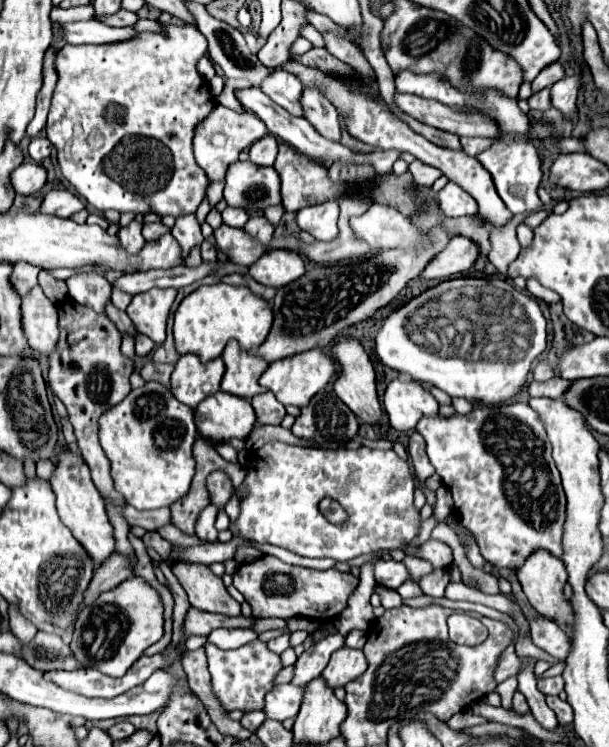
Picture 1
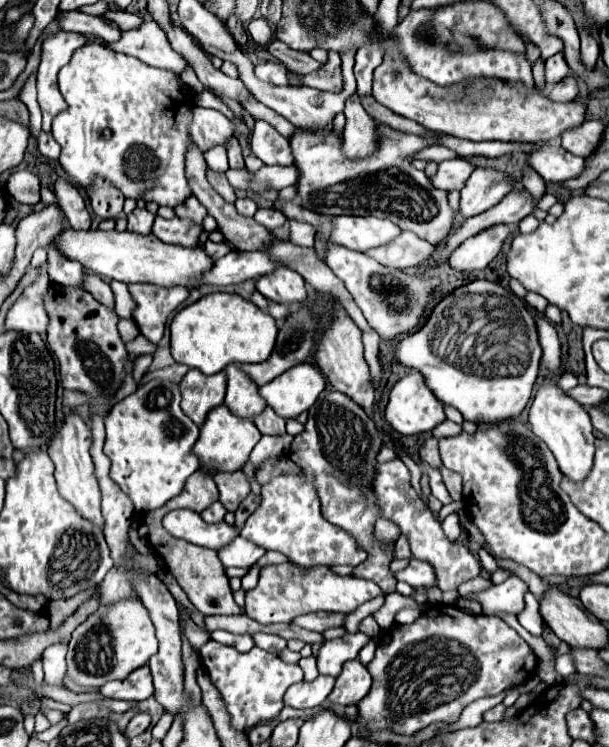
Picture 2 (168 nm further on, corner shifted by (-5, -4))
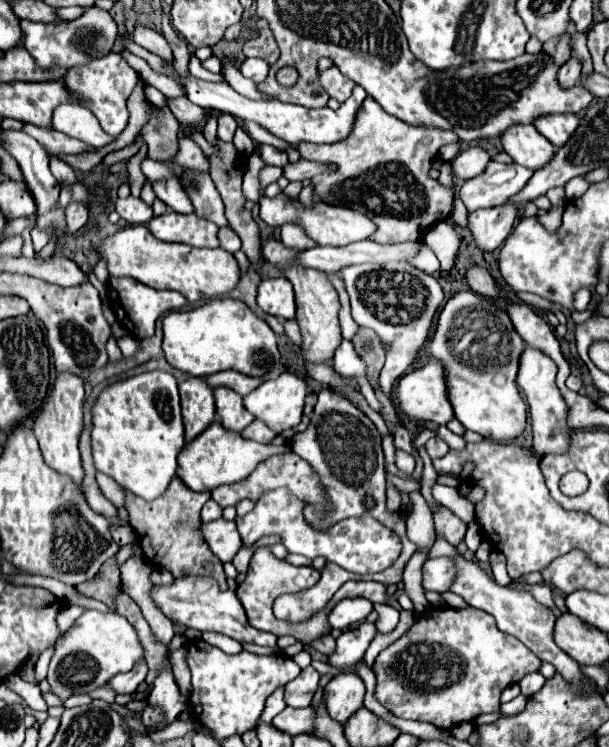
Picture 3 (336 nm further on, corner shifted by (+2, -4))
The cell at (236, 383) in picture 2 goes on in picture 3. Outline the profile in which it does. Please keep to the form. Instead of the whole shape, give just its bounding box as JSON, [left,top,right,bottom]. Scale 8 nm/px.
[214,388,254,432]

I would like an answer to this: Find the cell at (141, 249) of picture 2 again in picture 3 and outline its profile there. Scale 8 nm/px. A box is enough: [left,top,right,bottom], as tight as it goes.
[98,226,240,302]

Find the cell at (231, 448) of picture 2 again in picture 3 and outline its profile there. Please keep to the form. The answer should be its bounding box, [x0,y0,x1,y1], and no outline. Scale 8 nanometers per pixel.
[176,422,292,492]

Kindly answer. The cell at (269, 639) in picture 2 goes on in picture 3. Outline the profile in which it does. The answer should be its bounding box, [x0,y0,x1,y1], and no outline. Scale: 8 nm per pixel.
[152,576,276,648]

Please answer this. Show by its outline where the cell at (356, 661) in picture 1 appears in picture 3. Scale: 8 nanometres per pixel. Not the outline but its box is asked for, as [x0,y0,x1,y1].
[324,674,364,724]

